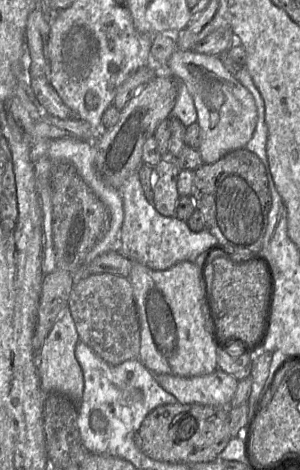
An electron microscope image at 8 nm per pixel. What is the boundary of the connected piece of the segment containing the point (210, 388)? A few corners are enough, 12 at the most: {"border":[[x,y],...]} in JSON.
{"border":[[217,369],[154,374],[181,404],[229,406],[239,380]]}

